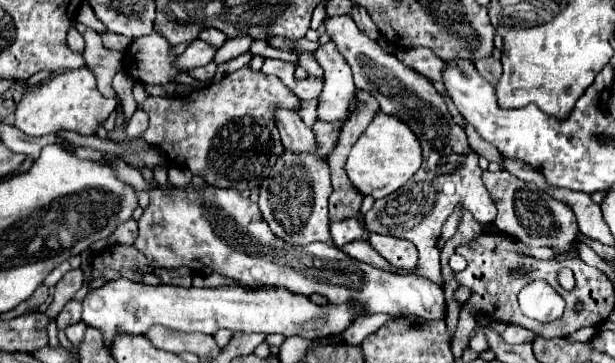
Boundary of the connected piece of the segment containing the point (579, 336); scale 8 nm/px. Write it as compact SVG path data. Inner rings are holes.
M584 327L569 335L568 339L572 342L577 341L585 343L589 341L597 333L597 331L596 327Z

